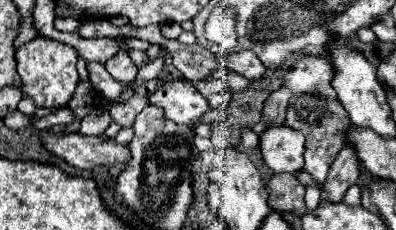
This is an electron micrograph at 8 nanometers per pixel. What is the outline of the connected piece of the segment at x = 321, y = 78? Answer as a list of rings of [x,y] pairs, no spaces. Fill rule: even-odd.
[[[307,56],[301,58],[289,74],[285,74],[285,86],[293,92],[293,98],[289,100],[287,118],[285,124],[289,124],[293,130],[299,130],[305,136],[305,170],[313,174],[317,182],[325,182],[325,176],[329,174],[329,168],[337,156],[337,152],[345,146],[345,132],[351,126],[351,120],[337,100],[337,94],[331,86],[333,80],[333,68],[325,58]]]

